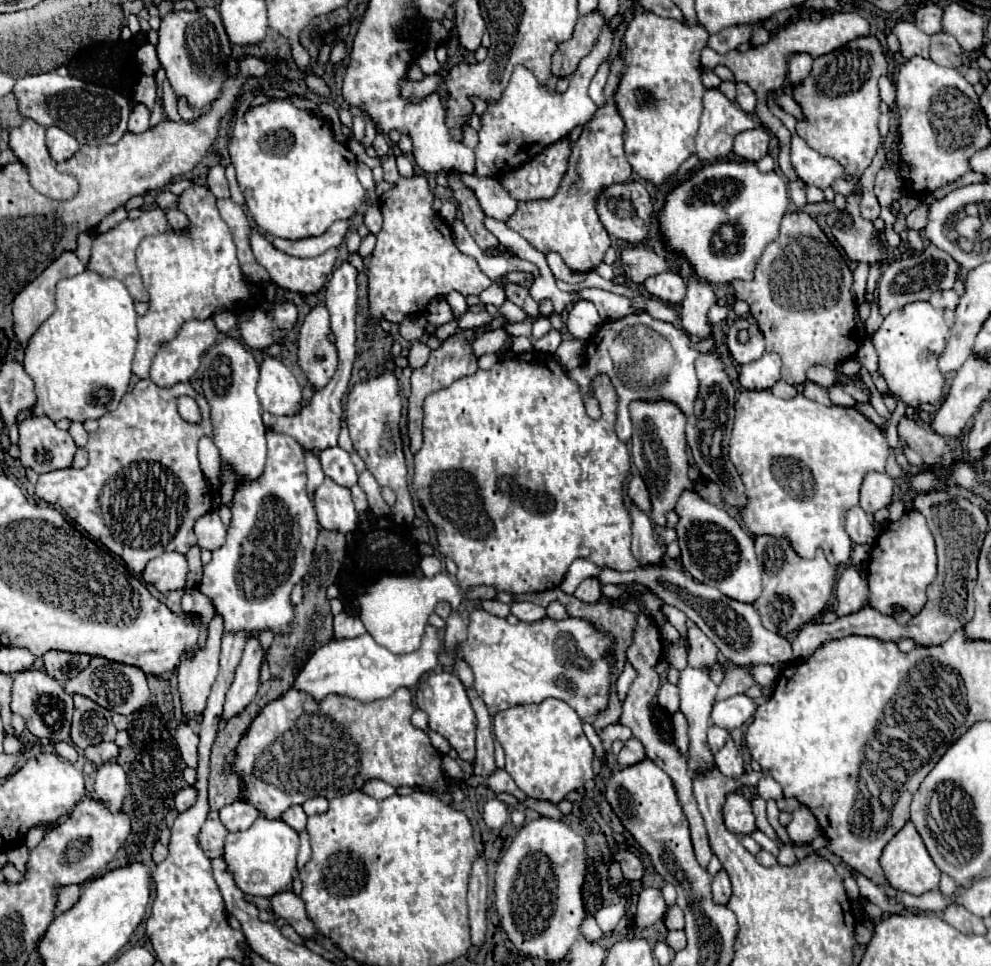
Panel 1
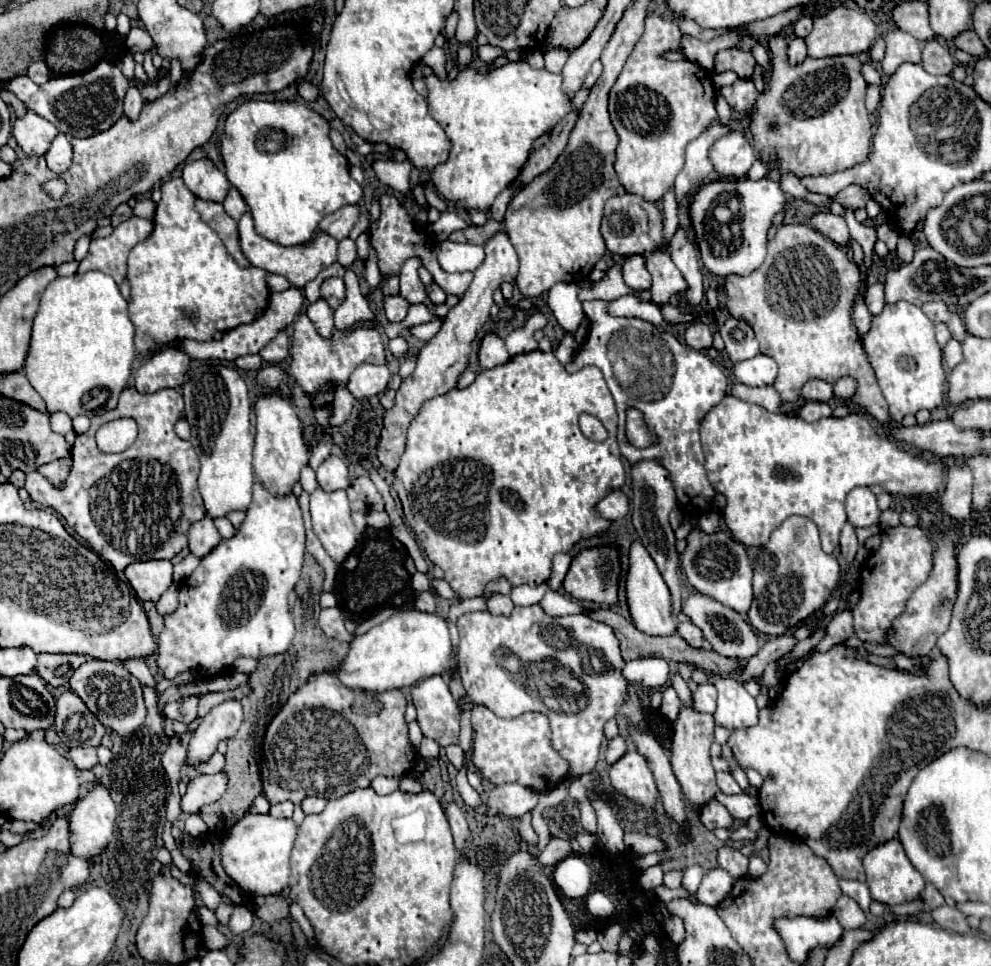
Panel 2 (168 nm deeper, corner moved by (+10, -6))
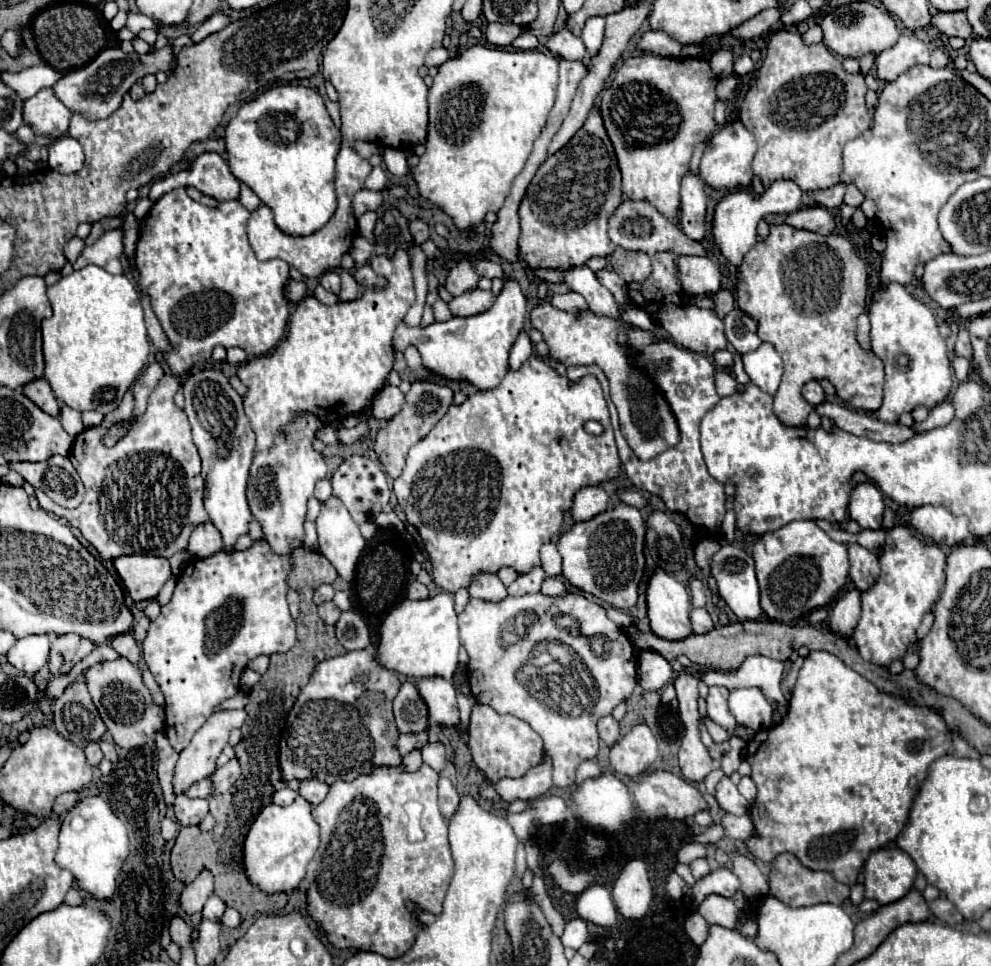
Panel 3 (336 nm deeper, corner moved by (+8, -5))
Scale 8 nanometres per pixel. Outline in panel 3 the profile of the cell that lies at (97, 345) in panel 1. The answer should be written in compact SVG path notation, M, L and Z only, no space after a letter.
M88 265L72 271L58 283L48 287L48 299L54 315L42 321L42 351L44 351L44 379L50 383L56 399L76 411L114 411L124 393L136 381L140 369L148 363L150 343L144 327L140 295L126 275L112 275L102 267Z

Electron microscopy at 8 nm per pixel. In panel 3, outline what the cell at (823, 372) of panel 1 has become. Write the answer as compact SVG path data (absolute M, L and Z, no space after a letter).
M808 381L808 383L802 387L802 395L804 395L804 399L806 399L812 407L824 403L824 399L826 399L826 393L824 393L824 389L822 389L822 385L820 385L818 381Z

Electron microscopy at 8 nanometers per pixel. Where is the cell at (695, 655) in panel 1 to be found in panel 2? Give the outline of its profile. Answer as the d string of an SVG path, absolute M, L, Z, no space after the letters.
M684 620L684 622L680 622L678 624L678 634L690 644L690 646L694 646L694 648L700 648L702 646L702 632L700 632L700 628L696 628L690 620Z

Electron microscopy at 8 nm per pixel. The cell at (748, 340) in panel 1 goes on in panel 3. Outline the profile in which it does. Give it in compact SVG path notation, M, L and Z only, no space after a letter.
M732 309L724 317L726 339L730 341L730 345L740 355L752 353L752 351L756 351L762 345L760 337L756 335L756 329L758 329L758 323L752 317L748 317L746 313L742 313L740 309Z

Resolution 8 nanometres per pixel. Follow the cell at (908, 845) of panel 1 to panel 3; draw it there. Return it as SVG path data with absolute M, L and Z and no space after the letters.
M882 847L870 853L864 863L864 887L866 899L874 899L880 905L890 905L902 899L916 879L916 865L898 847Z

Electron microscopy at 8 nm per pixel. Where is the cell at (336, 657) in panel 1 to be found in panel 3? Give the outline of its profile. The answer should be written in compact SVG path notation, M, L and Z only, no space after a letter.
M438 593L424 601L406 599L380 625L380 641L376 647L376 661L394 673L406 677L432 677L440 675L452 679L458 667L458 625L454 613L454 597L448 593Z

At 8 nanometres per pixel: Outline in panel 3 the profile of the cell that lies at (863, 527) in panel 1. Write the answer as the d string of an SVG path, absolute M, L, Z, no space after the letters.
M858 543L848 545L848 559L850 559L850 577L860 591L866 591L874 579L878 579L878 557L868 549L860 547Z

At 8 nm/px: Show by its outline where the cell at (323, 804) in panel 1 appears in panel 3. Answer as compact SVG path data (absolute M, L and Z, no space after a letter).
M310 779L306 783L300 781L300 795L312 805L312 807L318 807L326 795L328 795L328 787L326 783L318 783L318 779Z

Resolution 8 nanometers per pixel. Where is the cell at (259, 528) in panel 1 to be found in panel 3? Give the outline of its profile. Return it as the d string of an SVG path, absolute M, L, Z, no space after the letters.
M258 539L258 541L254 541L254 543L252 543L248 549L244 549L244 551L236 551L236 549L226 551L226 549L220 549L218 553L214 553L214 555L210 555L210 557L206 557L206 559L190 561L190 563L186 565L186 569L182 571L182 575L178 577L178 585L176 585L176 591L174 591L174 595L172 595L172 601L162 607L162 613L150 623L148 635L146 635L146 639L142 641L144 661L146 661L150 673L154 675L154 679L158 681L158 685L160 685L164 697L166 697L166 735L168 735L170 745L172 745L176 751L182 751L182 749L190 743L192 735L194 735L194 733L204 725L204 721L214 713L214 707L216 707L218 703L222 703L224 699L234 697L234 695L238 693L240 675L242 675L242 671L244 671L244 667L246 667L246 663L248 663L250 659L256 659L258 655L286 653L286 651L290 651L290 649L294 647L294 643L296 643L296 621L294 621L294 617L290 615L290 611L288 611L288 601L286 601L286 595L288 595L288 591L290 591L288 575L292 573L292 563L294 563L294 561L292 561L292 553L276 555L276 553L270 549L270 545L268 545L266 539Z

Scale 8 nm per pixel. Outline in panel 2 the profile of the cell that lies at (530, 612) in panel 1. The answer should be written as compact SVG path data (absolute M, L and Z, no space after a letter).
M498 592L488 596L486 606L488 606L488 612L498 614L498 616L508 616L512 612L512 608L514 608L510 596L504 596L504 594L498 594Z

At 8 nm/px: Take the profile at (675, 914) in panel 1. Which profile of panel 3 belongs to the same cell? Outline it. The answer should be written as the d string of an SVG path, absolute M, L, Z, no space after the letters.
M692 911L692 913L684 919L684 931L686 931L686 935L688 935L696 945L702 945L704 939L706 939L708 923L706 923L706 919L704 919L698 911Z

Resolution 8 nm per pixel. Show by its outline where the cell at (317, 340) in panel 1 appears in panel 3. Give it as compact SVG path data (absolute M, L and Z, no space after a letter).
M343 271L340 274L341 290L338 295L339 301L353 301L358 296L359 285L355 281L353 275L348 271Z

